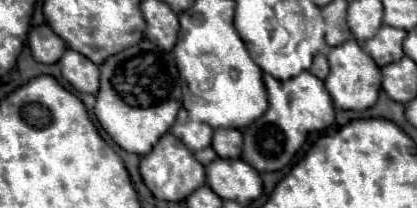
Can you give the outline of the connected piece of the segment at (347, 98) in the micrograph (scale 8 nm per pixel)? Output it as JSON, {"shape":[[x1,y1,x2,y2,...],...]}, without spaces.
{"shape":[[354,38,332,46,328,52,328,64,330,64,330,74,324,80,326,90,330,92,334,106,342,110,366,110,376,104,378,100,378,90,380,90,380,68,376,62,358,46]]}

